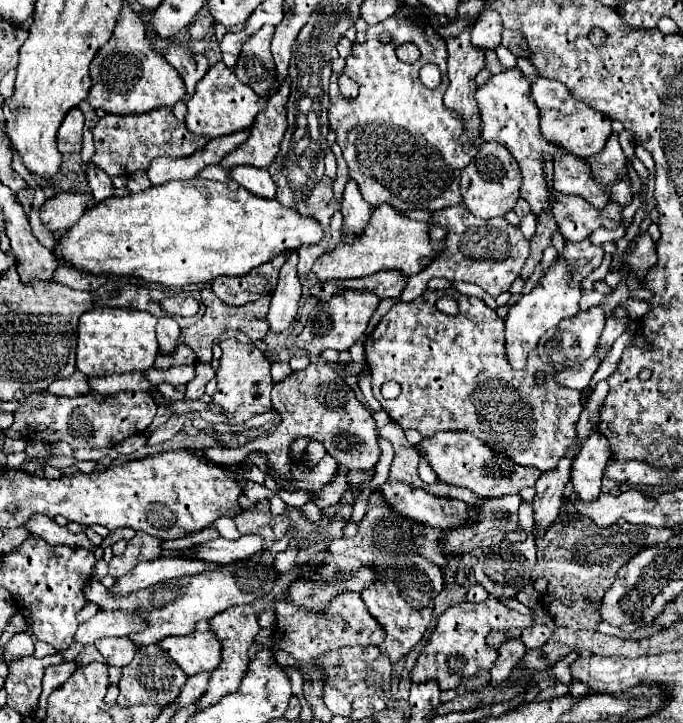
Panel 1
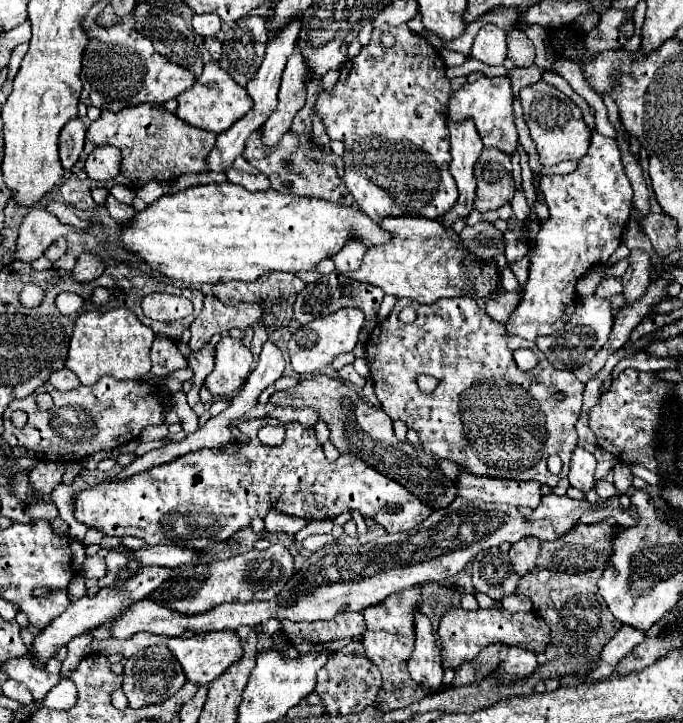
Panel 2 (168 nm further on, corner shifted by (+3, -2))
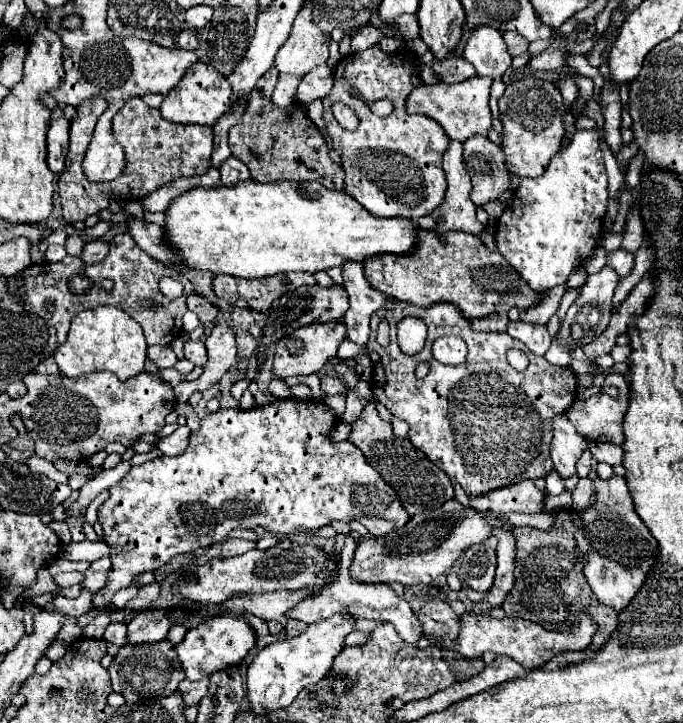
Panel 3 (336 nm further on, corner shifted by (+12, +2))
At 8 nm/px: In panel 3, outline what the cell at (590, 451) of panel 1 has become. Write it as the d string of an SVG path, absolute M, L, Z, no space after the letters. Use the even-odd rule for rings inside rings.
M566 414L554 418L554 438L550 444L550 454L554 468L566 480L576 474L576 462L582 452L588 448L588 442L574 430L572 422L568 422Z

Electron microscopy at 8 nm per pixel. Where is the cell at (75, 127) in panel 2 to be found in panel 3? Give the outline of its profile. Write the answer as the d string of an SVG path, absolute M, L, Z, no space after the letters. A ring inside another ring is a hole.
M56 118L48 128L48 166L52 172L60 174L66 164L68 144L70 144L70 120Z

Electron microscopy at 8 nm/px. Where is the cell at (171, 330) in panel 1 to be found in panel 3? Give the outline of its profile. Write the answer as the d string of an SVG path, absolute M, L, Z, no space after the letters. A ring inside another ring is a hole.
M150 346L148 360L154 362L158 368L172 368L178 362L178 358L170 346Z

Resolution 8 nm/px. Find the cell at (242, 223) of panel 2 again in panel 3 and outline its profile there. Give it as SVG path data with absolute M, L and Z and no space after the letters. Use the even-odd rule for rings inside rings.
M254 180L236 186L190 188L164 210L164 242L184 256L182 268L228 274L236 278L260 278L280 272L318 272L340 266L344 260L362 262L374 254L406 254L416 244L416 228L406 218L378 218L342 190L328 190L318 182L258 184Z

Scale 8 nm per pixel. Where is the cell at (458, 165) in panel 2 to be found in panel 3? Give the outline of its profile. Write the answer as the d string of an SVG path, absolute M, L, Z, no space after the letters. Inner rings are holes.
M450 142L448 152L444 152L442 166L448 180L448 190L444 202L430 214L432 230L444 236L450 230L462 230L470 234L480 234L484 226L476 220L476 206L470 200L470 178L462 164L462 144Z

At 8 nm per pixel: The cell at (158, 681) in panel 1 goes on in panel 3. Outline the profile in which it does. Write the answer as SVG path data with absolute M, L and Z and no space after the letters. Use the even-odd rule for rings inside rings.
M168 640L156 644L136 644L136 646L122 646L120 652L114 656L110 668L112 690L122 694L126 702L138 702L144 698L164 698L176 692L180 680L184 680L184 672L176 658L176 650Z

